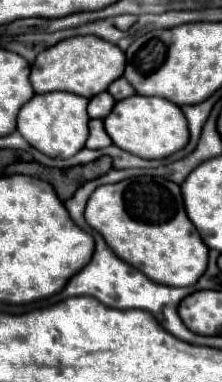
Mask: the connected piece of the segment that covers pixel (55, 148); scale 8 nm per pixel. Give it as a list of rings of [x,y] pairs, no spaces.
[[[66,91],[34,95],[18,113],[18,131],[34,149],[42,151],[44,155],[68,159],[74,153],[78,153],[88,139],[86,105],[88,99]]]

